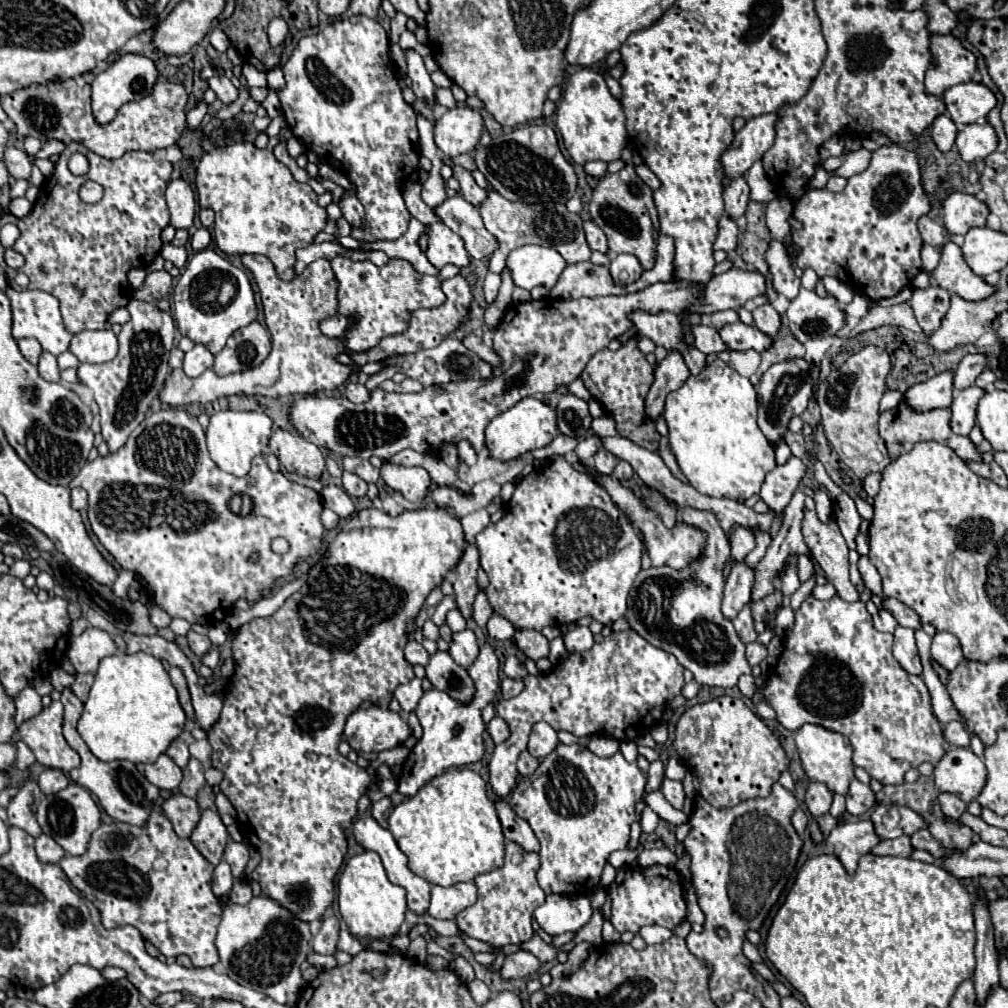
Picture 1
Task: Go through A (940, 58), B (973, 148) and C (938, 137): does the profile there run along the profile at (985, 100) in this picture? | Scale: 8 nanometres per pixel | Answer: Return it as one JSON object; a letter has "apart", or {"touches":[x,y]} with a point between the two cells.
{"A":{"touches":[955,85]},"B":{"touches":[972,122]},"C":{"touches":[952,120]}}

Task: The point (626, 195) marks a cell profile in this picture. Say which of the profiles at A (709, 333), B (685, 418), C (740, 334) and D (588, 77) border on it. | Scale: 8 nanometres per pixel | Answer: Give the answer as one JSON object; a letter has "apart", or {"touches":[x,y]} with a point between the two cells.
{"A":"apart","B":"apart","C":"apart","D":{"touches":[622,150]}}

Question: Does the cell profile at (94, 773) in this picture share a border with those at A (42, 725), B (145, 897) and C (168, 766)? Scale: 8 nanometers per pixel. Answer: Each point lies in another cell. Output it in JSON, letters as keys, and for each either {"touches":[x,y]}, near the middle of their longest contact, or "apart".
{"A":{"touches":[66,740]},"B":{"touches":[136,825]},"C":{"touches":[150,781]}}

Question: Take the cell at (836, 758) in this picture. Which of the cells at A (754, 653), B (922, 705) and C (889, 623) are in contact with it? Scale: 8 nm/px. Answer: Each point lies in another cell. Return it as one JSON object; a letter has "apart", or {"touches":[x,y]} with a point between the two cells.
{"A":"apart","B":{"touches":[833,732]},"C":"apart"}

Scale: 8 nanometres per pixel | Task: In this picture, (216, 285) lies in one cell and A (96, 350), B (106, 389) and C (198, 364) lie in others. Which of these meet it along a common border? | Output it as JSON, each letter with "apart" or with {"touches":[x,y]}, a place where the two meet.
{"A":"apart","B":{"touches":[175,324]},"C":{"touches":[205,347]}}

